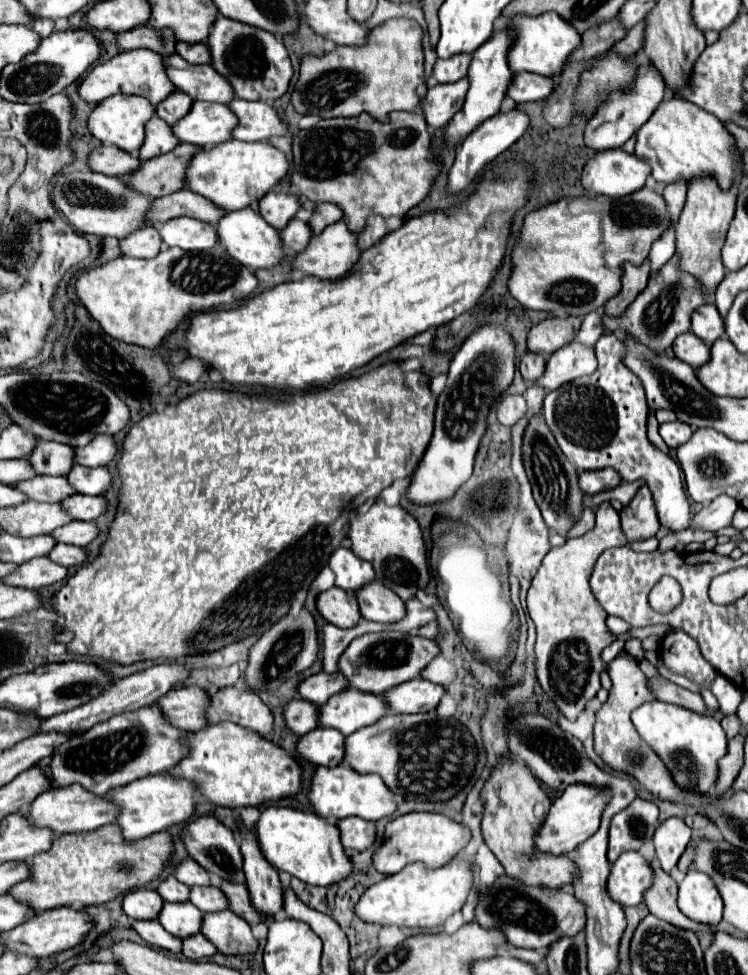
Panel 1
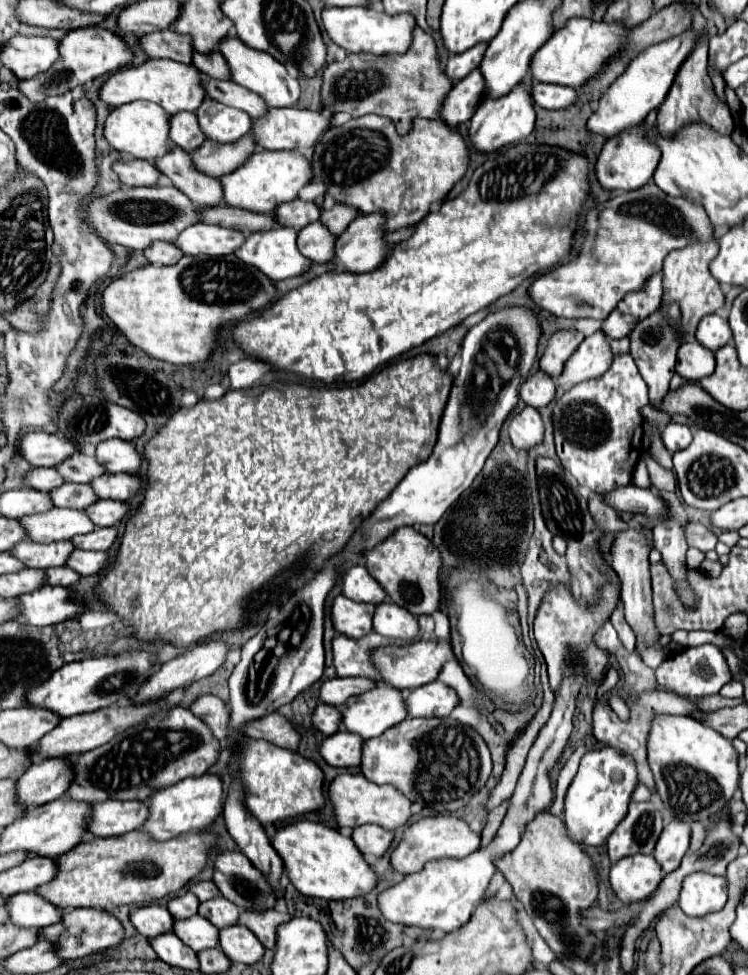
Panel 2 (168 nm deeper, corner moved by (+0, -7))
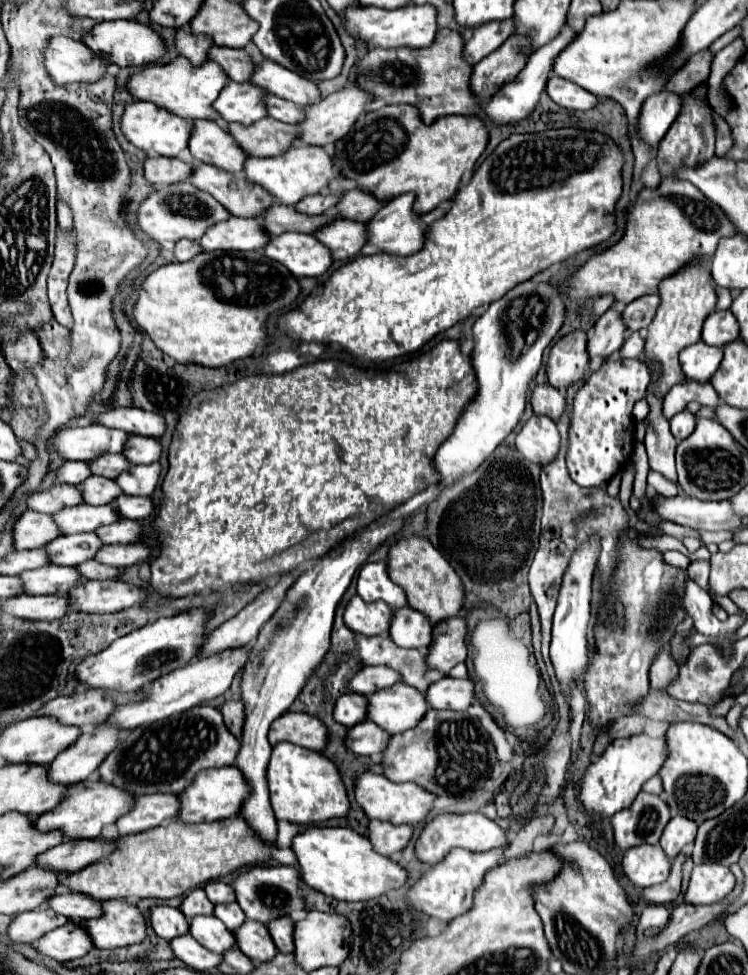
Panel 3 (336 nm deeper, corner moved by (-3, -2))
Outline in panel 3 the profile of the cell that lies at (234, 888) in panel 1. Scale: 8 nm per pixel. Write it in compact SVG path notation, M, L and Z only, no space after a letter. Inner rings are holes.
M282 916L282 918L274 918L272 922L266 922L266 928L276 944L276 948L280 952L292 952L294 950L294 942L292 942L292 928L294 922L290 916Z

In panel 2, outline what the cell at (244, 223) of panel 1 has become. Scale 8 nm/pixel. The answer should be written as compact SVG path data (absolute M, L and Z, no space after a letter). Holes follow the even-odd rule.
M277 227L277 229L265 231L265 233L253 233L253 235L247 237L243 247L235 251L235 255L241 261L245 261L245 263L257 267L259 271L263 271L269 279L281 281L281 279L297 277L297 275L303 275L305 271L309 271L313 261L299 253L295 239L297 239L297 231L293 227Z

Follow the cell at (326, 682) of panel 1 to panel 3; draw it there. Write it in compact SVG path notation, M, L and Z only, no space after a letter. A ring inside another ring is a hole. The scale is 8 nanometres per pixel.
M364 666L352 676L352 680L348 682L348 690L362 694L362 696L370 696L370 694L374 694L374 690L382 690L386 686L392 686L398 680L400 680L400 674L392 668Z

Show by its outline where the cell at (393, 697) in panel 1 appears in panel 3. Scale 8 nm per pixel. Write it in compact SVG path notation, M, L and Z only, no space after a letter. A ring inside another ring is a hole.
M444 676L438 682L430 684L426 690L426 702L436 710L466 710L474 698L472 680L458 680Z

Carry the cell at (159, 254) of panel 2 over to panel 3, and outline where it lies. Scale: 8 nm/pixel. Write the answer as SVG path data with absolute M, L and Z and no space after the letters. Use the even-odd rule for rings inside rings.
M178 240L174 250L172 250L172 254L178 262L186 262L186 260L194 258L198 252L202 252L202 248L196 240Z

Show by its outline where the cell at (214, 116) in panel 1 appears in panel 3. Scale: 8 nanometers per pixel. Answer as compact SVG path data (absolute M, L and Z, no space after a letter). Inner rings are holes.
M228 82L214 102L214 110L226 124L238 122L242 126L250 126L266 116L266 106L262 106L262 94L266 92L250 82Z

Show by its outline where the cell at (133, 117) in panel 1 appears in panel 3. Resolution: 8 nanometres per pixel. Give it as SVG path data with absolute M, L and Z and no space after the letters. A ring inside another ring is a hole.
M140 100L126 106L120 128L122 128L122 134L126 136L126 140L132 142L136 148L140 148L148 154L158 154L158 156L178 156L186 148L186 138L190 136L188 120L184 120L152 102L140 102Z

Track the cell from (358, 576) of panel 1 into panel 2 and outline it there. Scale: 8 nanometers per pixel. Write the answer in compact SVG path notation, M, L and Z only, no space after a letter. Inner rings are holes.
M353 565L343 575L343 595L361 601L361 603L373 603L379 605L387 599L387 593L379 583L369 575L365 565Z

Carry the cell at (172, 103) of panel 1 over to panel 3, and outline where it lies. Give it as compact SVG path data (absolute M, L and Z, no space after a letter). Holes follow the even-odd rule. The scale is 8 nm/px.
M192 120L188 148L194 164L214 164L228 172L240 172L246 160L246 154L230 142L230 134L212 120Z

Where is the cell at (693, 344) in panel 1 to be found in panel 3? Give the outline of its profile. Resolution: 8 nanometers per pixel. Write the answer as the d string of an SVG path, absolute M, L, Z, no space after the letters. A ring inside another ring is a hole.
M702 340L692 346L686 346L680 352L680 364L684 374L698 382L708 382L710 376L718 370L720 362L722 362L722 348L710 346Z

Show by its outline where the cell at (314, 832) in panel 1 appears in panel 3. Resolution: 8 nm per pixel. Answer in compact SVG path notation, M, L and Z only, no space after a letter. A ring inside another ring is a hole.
M308 826L292 840L292 850L298 858L300 876L306 886L332 896L336 900L370 900L386 890L400 888L406 882L406 870L386 856L378 856L368 838L352 828Z

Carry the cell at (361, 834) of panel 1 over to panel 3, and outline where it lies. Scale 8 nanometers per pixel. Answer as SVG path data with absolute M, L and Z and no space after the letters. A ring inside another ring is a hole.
M370 820L368 824L368 840L374 850L382 856L392 856L400 852L408 840L412 838L412 826L394 826L390 822Z

